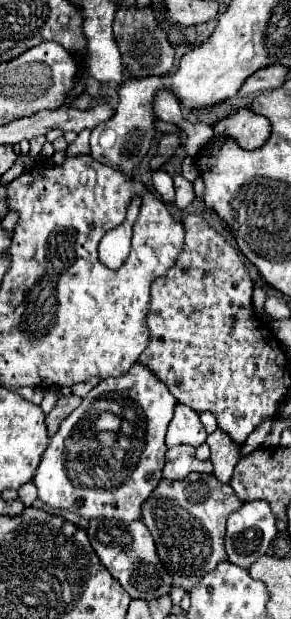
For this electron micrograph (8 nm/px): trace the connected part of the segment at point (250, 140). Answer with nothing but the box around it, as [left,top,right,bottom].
[213,108,271,150]

